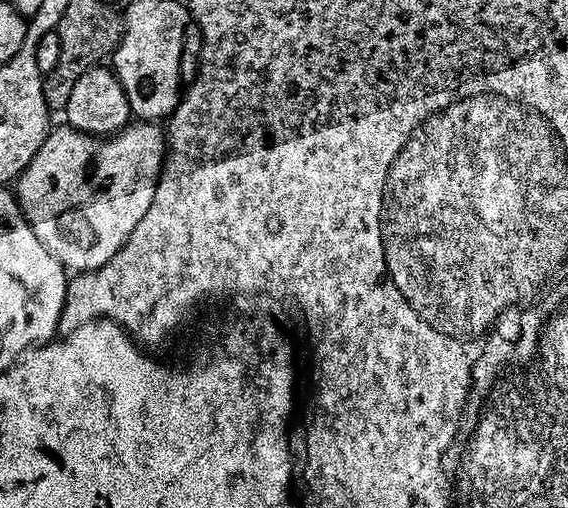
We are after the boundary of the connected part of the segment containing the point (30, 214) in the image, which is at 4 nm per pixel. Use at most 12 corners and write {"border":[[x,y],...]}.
{"border":[[158,123],[52,127],[17,177],[33,234],[76,273],[145,218]]}

